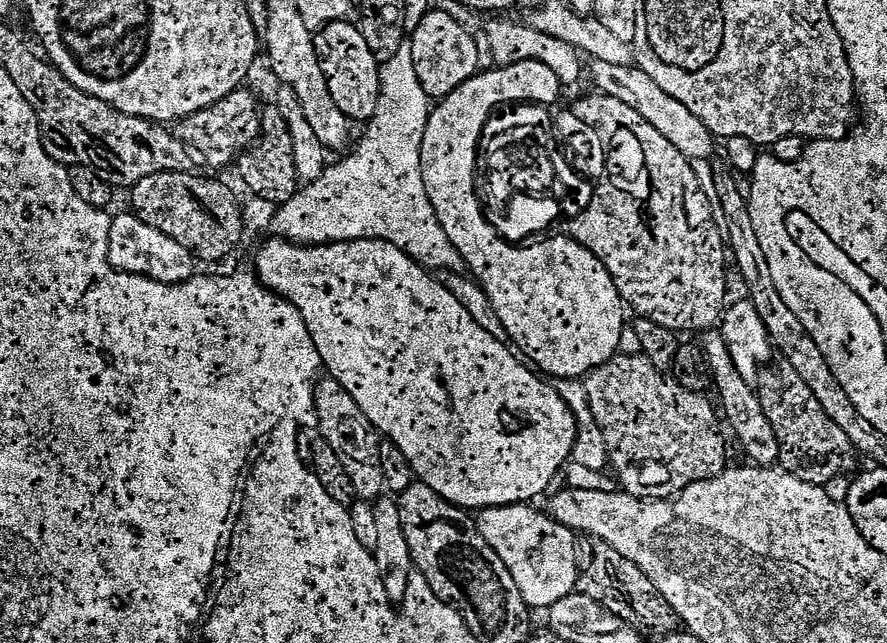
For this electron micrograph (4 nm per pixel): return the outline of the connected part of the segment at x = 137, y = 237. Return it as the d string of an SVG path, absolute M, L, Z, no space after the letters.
M135 214L127 215L113 215L110 226L108 260L117 272L130 272L162 284L181 284L197 275L198 261L190 254L190 250L186 250L186 246L178 246L174 238L166 238L166 234L160 230L146 226Z

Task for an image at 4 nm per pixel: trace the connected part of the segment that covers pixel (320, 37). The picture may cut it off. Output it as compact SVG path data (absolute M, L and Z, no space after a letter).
M350 23L327 24L315 33L316 58L320 63L326 86L330 90L330 98L334 98L334 106L338 106L338 110L342 110L342 114L346 114L349 121L367 122L371 120L376 109L376 92L373 91L374 76L372 80L371 72L374 61L366 38L355 23Z

